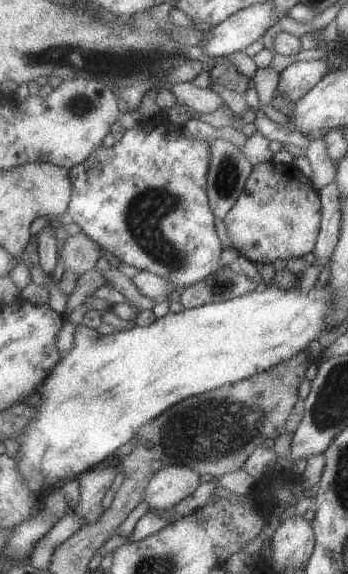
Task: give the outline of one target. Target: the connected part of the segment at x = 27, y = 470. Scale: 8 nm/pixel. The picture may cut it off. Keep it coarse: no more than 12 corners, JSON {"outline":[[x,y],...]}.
{"outline":[[329,281],[77,325],[21,436],[46,494],[328,329]]}

